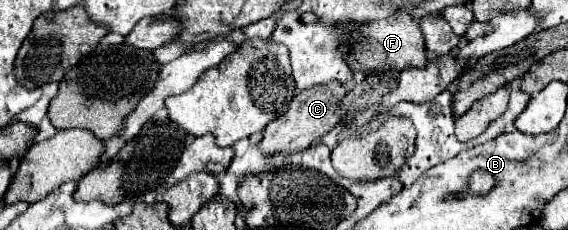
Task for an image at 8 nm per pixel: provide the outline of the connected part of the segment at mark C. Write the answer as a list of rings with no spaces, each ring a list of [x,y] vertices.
[[[327,82],[327,84],[317,84],[313,88],[307,88],[303,92],[299,92],[291,104],[289,104],[289,110],[275,118],[265,134],[263,134],[263,140],[261,140],[261,148],[265,154],[277,154],[277,152],[299,152],[299,150],[305,150],[309,148],[315,140],[319,140],[323,134],[331,132],[343,112],[339,110],[339,102],[343,100],[343,96],[347,94],[345,86],[341,82]]]

